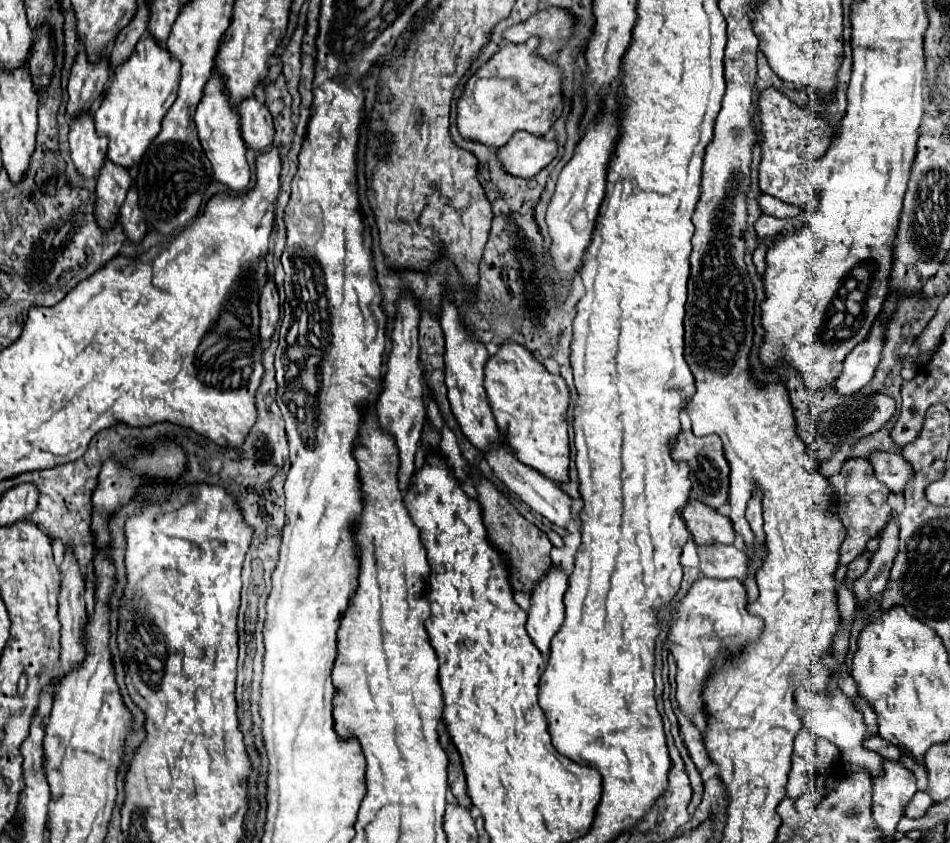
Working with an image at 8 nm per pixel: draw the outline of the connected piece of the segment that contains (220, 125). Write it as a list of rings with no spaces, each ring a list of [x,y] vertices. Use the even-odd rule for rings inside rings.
[[[212,72],[212,78],[206,84],[202,102],[196,108],[194,114],[194,122],[198,128],[198,136],[202,142],[202,148],[206,150],[206,156],[210,158],[212,166],[214,166],[214,176],[218,178],[218,182],[222,182],[232,194],[242,194],[248,184],[250,184],[250,166],[246,162],[246,146],[244,140],[240,136],[240,124],[238,124],[238,112],[234,112],[234,108],[230,106],[228,98],[222,92],[222,78],[218,78]]]

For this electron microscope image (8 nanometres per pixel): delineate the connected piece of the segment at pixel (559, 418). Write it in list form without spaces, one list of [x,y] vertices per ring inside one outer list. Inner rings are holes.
[[[502,344],[496,356],[486,362],[484,388],[494,412],[500,434],[508,440],[514,456],[536,468],[546,478],[566,484],[570,446],[568,446],[568,406],[570,388],[562,376],[550,374],[526,348],[520,344]]]

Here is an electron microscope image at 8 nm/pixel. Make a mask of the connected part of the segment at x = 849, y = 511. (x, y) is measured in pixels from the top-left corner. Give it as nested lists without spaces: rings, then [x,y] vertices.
[[[850,458],[842,464],[840,474],[830,478],[836,500],[838,500],[838,516],[846,528],[846,538],[840,546],[840,564],[850,564],[856,556],[860,556],[866,550],[866,542],[870,538],[878,538],[878,534],[884,530],[890,518],[890,506],[888,506],[888,494],[890,490],[874,476],[874,468],[868,460],[862,458]]]

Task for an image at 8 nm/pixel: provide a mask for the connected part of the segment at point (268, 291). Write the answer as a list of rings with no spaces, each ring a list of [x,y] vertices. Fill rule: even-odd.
[[[266,282],[262,294],[260,294],[260,338],[270,340],[276,332],[276,324],[280,318],[280,308],[278,308],[278,292],[274,282]]]

